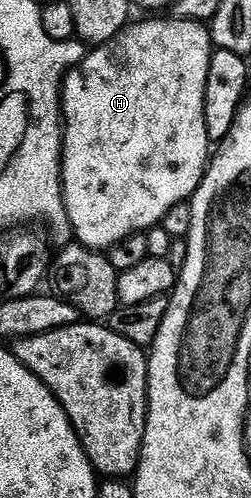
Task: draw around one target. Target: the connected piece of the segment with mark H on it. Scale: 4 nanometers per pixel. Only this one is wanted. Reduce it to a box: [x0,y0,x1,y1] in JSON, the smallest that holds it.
[61,20,215,250]

